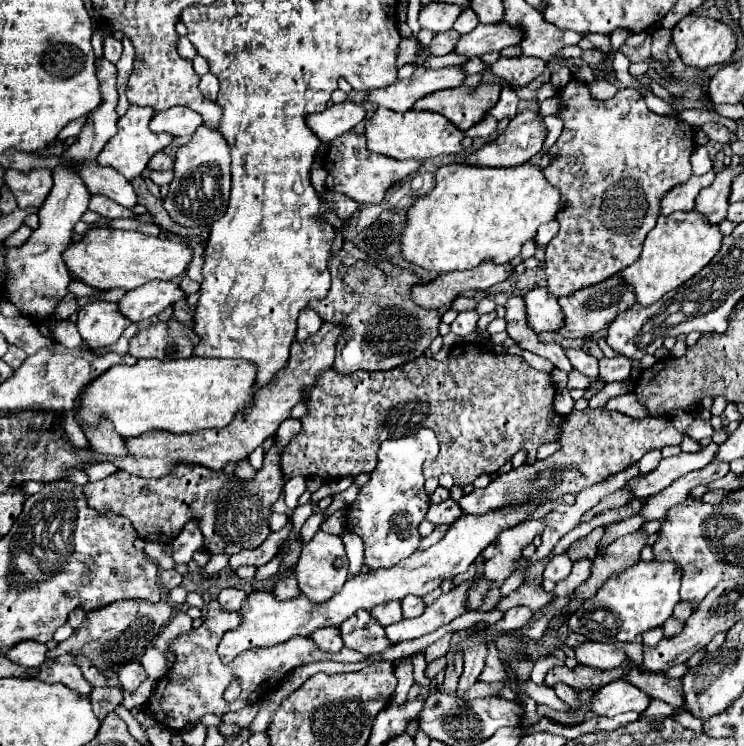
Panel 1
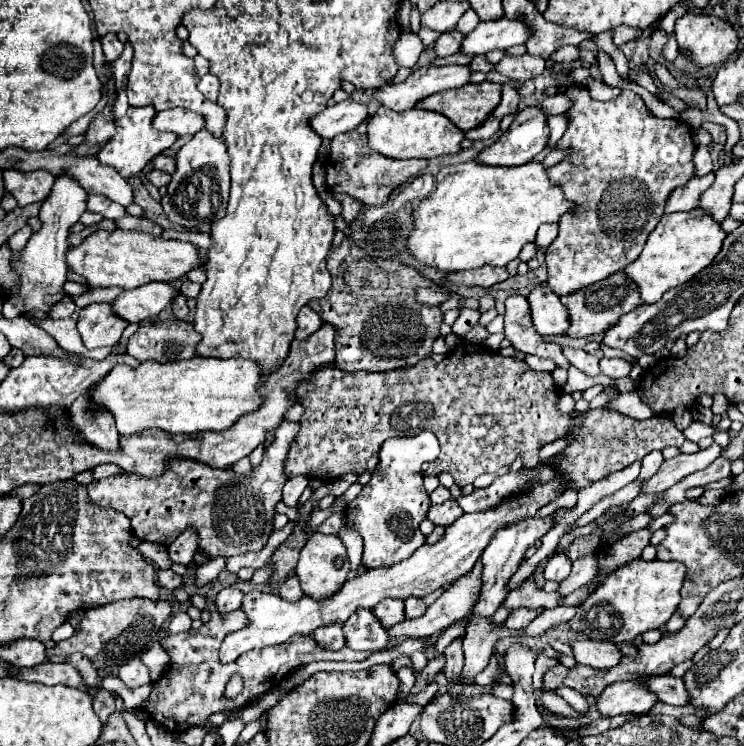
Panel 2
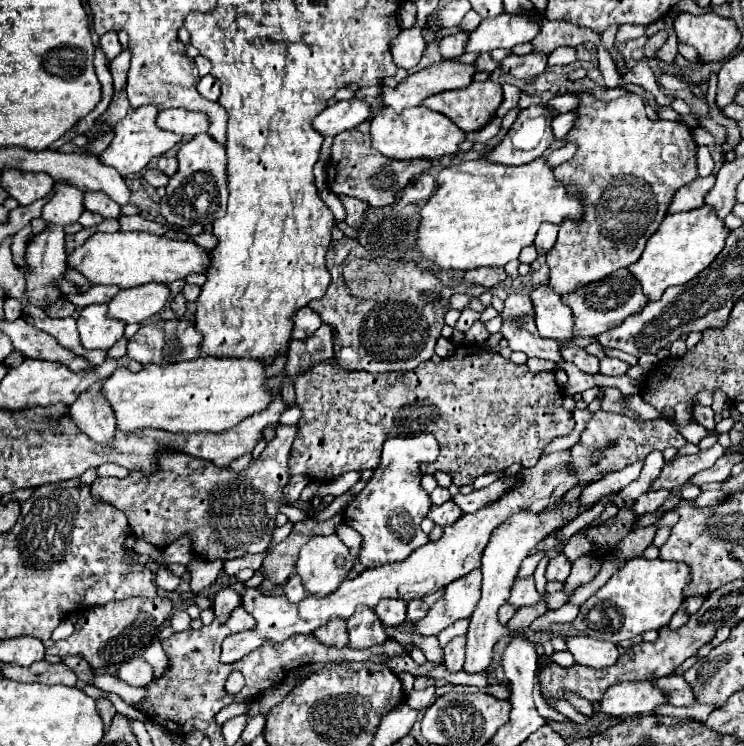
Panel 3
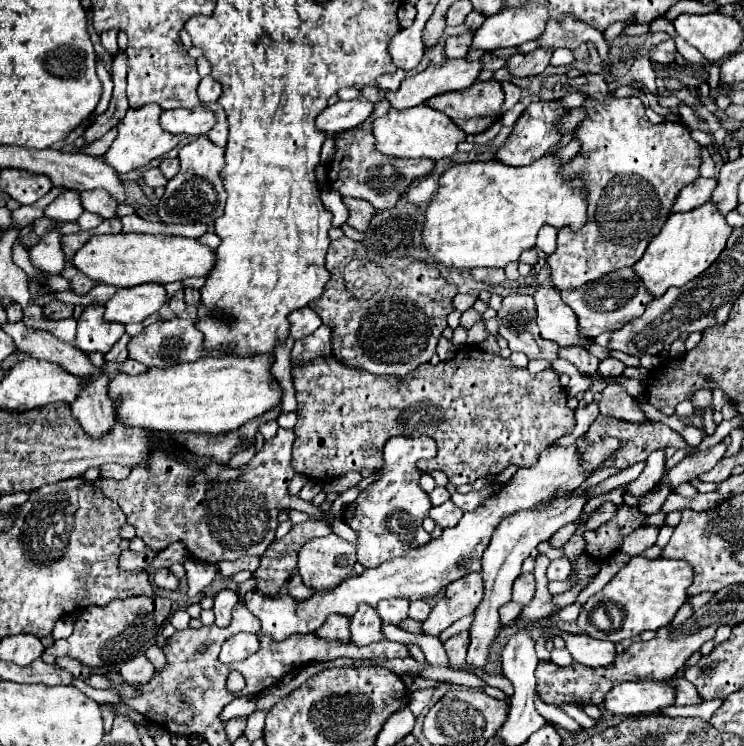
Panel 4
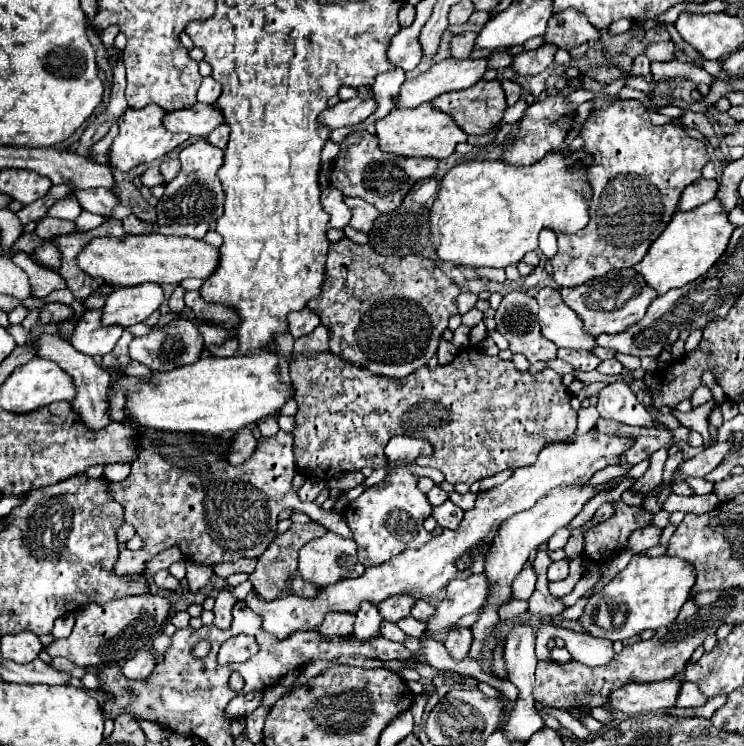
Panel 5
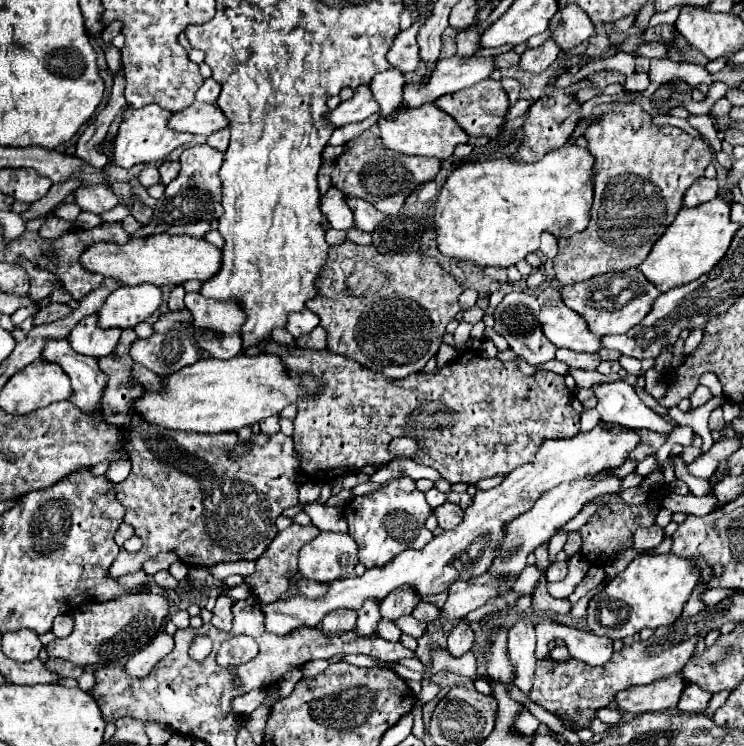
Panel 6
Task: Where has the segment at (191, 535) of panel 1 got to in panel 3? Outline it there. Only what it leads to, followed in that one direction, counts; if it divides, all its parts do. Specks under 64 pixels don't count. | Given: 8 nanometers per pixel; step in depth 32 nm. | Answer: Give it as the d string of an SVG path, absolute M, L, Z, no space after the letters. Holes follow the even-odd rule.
M188 536L178 538L170 546L166 546L162 552L162 566L170 566L174 562L186 566L190 560L192 560L192 544L190 544Z

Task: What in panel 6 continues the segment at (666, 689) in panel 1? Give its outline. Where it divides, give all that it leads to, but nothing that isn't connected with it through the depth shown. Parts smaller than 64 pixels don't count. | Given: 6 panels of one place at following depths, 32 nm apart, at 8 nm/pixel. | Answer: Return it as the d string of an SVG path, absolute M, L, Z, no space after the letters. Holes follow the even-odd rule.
M688 684L688 686L684 688L684 694L682 694L682 698L680 698L678 708L680 708L682 712L698 712L698 710L700 710L700 712L706 712L710 698L712 698L710 692L704 692L704 690L702 690L700 686L696 686L696 684Z

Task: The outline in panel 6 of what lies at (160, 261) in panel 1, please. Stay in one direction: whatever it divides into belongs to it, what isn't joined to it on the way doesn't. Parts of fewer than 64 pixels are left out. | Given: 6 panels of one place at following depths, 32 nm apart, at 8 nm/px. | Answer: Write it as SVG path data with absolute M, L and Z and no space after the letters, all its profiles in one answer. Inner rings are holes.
M158 234L144 240L130 238L126 246L100 242L90 246L80 260L86 270L118 278L122 284L138 286L146 282L162 288L162 286L178 286L184 284L186 280L200 280L200 282L210 280L216 274L216 270L220 270L222 250L206 242L204 238L194 238L188 234L180 234L180 236Z

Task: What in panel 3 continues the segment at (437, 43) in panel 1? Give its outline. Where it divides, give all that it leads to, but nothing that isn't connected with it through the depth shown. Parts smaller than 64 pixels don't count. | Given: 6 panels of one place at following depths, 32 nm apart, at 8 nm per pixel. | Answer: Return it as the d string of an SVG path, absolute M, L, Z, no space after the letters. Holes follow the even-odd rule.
M458 32L452 36L444 36L440 40L440 52L444 58L458 58L464 54L464 44L468 42L468 32Z

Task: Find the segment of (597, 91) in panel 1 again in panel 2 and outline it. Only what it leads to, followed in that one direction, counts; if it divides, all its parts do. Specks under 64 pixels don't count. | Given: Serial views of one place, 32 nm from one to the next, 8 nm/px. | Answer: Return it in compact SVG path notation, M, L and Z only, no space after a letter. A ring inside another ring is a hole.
M594 80L592 85L589 87L589 92L590 96L594 100L605 102L615 99L621 93L621 90L617 87L610 87L604 82Z

